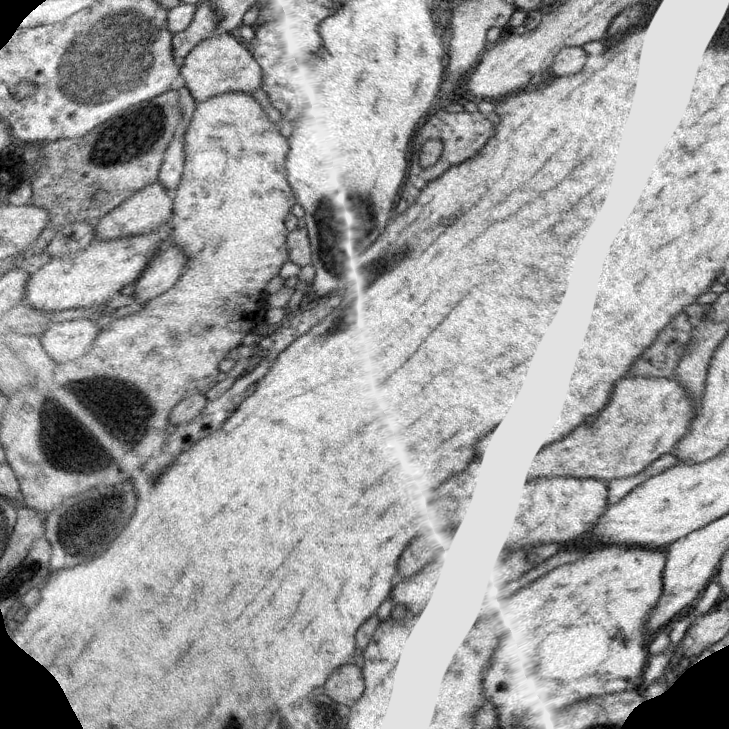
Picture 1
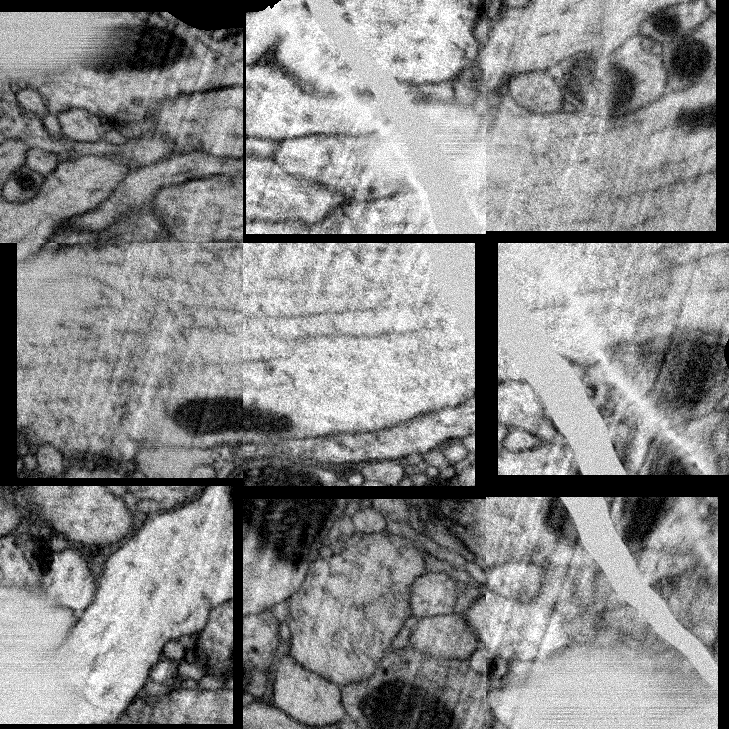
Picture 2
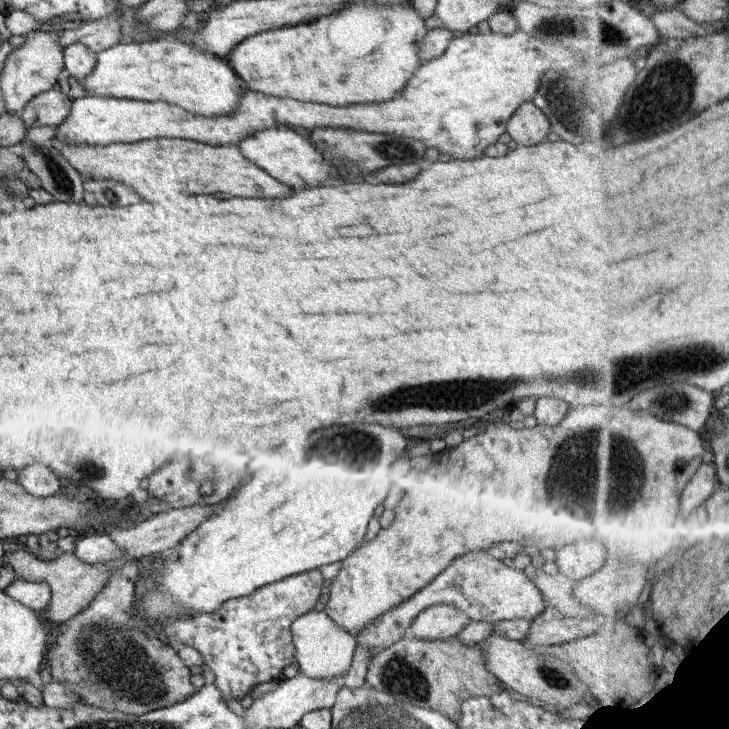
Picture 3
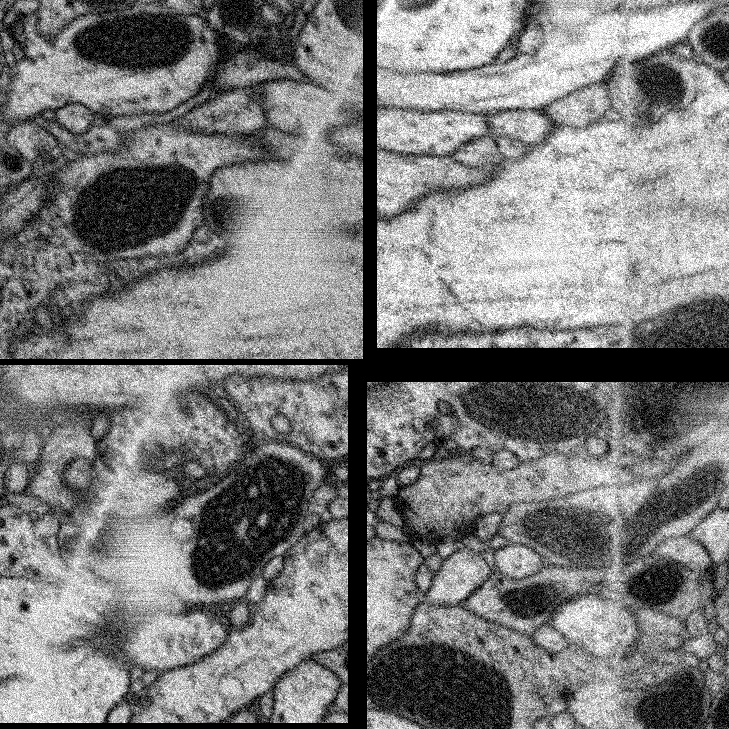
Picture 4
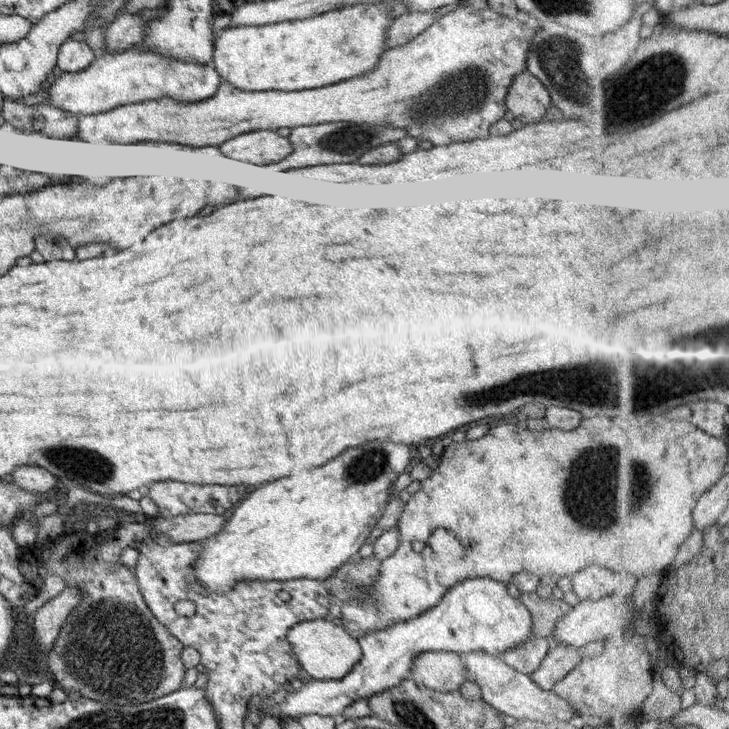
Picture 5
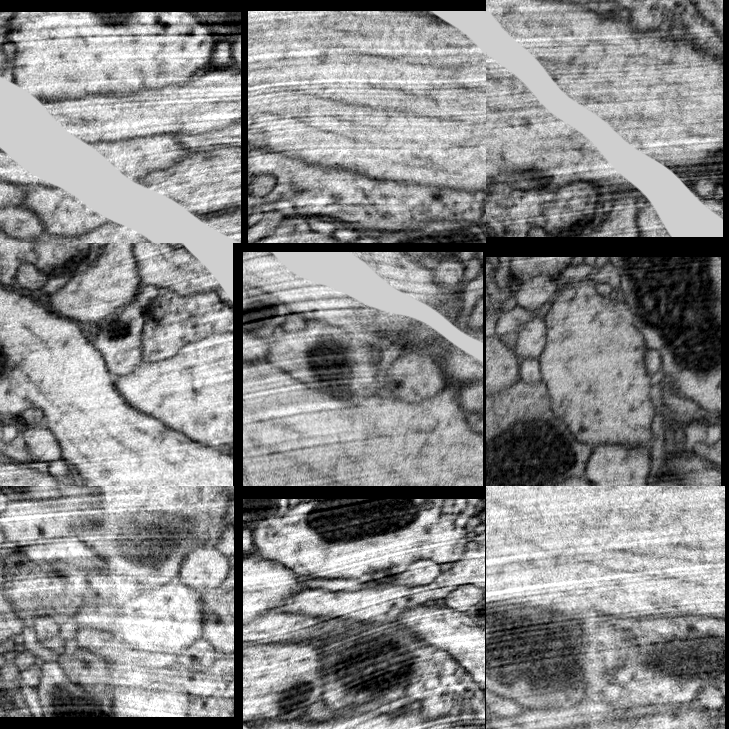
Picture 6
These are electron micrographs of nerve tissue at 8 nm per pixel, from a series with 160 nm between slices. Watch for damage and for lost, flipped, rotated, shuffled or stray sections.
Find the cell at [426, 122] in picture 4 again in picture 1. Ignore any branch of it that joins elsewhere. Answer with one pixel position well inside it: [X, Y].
[558, 509]

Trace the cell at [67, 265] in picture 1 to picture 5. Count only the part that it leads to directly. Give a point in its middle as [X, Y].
[483, 616]

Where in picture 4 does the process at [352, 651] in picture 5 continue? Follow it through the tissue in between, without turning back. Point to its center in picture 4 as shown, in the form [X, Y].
[300, 699]

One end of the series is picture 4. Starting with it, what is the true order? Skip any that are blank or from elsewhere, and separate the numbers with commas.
4, 6, 2, 1, 3, 5

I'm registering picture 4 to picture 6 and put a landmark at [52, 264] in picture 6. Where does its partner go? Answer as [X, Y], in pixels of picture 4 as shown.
[147, 455]

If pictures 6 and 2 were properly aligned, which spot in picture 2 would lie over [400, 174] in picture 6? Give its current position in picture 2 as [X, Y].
[300, 419]

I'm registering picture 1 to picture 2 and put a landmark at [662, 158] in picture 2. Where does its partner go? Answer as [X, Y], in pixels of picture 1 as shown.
[214, 701]

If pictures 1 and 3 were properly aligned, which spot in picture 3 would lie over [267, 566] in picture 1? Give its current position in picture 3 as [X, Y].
[553, 255]

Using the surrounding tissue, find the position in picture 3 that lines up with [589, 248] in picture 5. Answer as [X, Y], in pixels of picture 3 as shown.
[591, 241]

